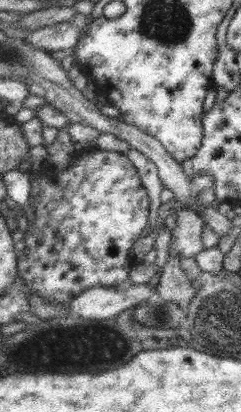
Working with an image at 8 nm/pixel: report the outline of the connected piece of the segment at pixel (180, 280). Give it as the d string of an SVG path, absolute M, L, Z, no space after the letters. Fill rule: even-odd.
M169 255L168 262L158 270L154 280L155 291L160 299L178 304L180 308L186 308L196 291L190 286L190 280L181 270L179 257L180 255Z

